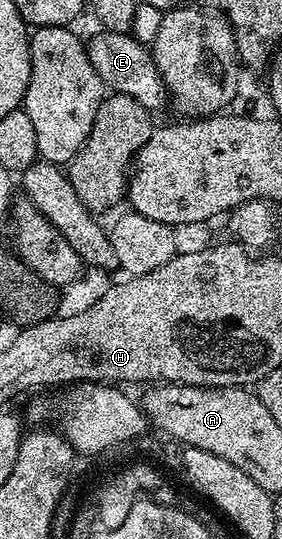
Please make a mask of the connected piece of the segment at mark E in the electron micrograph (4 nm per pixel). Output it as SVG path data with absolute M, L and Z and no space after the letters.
M99 33L94 35L92 39L87 39L86 47L90 64L94 64L94 68L103 80L105 87L109 91L125 94L138 100L138 104L142 104L147 110L159 112L163 108L164 102L166 106L170 95L168 87L164 85L162 76L152 60L149 47L132 37L131 33Z

